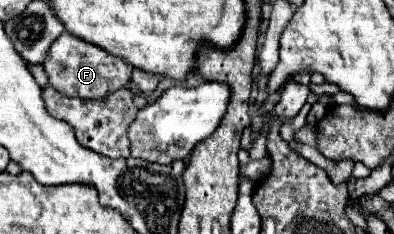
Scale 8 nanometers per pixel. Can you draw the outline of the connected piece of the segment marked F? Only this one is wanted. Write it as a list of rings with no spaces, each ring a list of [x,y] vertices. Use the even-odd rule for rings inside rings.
[[[63,32],[49,48],[47,58],[41,64],[45,68],[45,74],[49,78],[49,84],[63,96],[73,98],[87,98],[87,100],[99,100],[105,98],[121,88],[127,88],[131,80],[131,70],[125,60],[107,54],[103,48],[89,44],[69,32]]]

